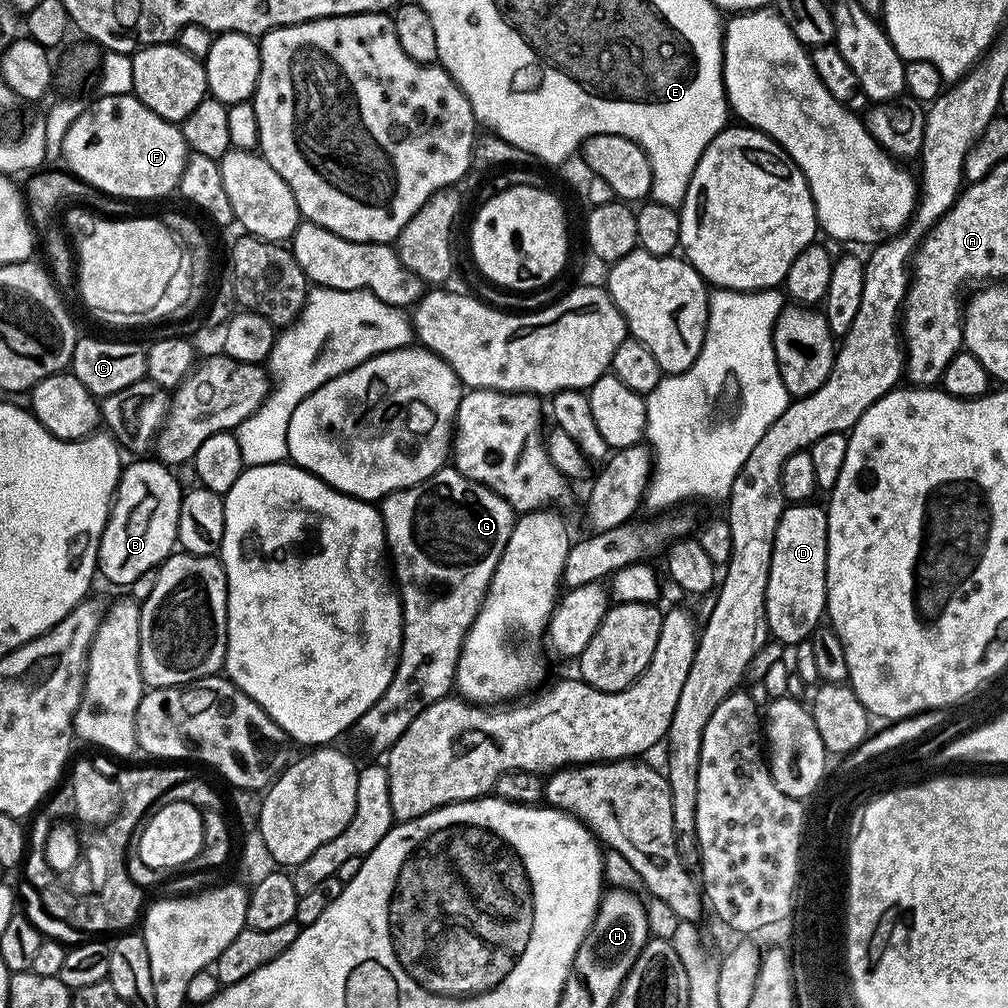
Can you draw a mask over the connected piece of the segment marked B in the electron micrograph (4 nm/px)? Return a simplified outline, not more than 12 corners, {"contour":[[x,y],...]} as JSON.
{"contour":[[155,458],[123,465],[96,567],[131,586],[178,541],[182,487]]}

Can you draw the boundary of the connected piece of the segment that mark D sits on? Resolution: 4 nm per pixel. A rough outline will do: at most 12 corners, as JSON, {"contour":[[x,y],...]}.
{"contour":[[796,502],[770,558],[771,639],[795,646],[825,619],[828,514]]}

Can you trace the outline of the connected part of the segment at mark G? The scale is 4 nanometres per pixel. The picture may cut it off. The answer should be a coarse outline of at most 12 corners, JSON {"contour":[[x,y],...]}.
{"contour":[[455,466],[379,501],[404,633],[354,728],[384,754],[453,691],[510,542]]}

